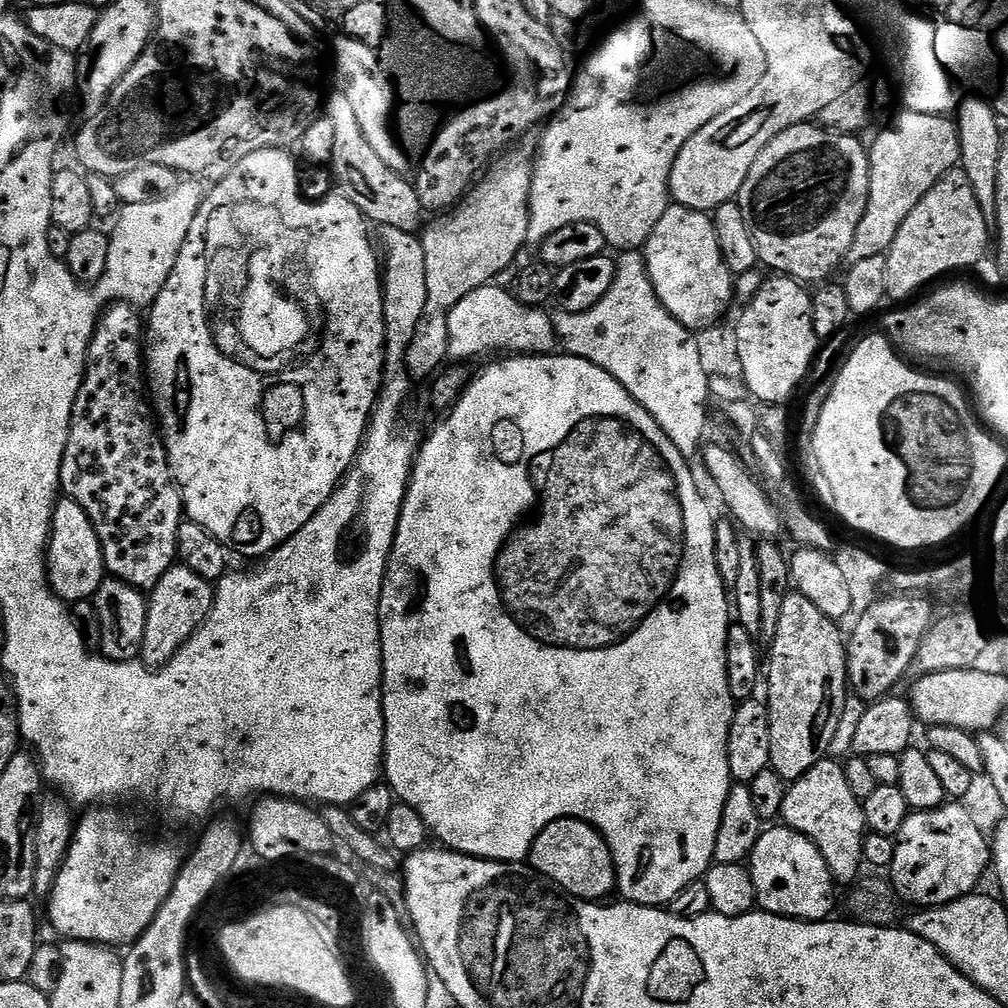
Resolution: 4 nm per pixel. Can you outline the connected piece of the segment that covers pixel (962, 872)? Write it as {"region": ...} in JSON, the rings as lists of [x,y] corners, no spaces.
{"region":[[[945,802],[934,810],[909,811],[902,830],[894,837],[896,849],[890,883],[901,897],[921,909],[937,908],[971,896],[977,891],[984,871],[993,863],[989,837],[964,802]]]}

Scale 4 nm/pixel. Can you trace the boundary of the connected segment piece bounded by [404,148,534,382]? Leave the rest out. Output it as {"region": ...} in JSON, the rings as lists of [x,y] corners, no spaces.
{"region":[[[516,148],[513,152],[505,151],[473,183],[470,191],[455,208],[443,218],[437,219],[440,220],[437,224],[423,229],[426,310],[404,352],[404,366],[413,381],[419,382],[432,375],[435,377],[445,367],[443,364],[449,359],[447,316],[450,310],[471,291],[491,285],[497,279],[495,276],[502,275],[515,262],[516,255],[529,243],[528,194],[533,163],[533,149]]]}

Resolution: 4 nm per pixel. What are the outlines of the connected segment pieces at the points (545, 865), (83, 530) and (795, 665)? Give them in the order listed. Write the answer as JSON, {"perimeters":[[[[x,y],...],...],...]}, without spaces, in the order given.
{"perimeters":[[[[560,819],[542,830],[528,855],[532,868],[562,885],[572,896],[593,902],[605,899],[616,888],[616,867],[604,836],[591,824],[578,819]]],[[[57,499],[56,509],[52,515],[52,537],[48,540],[46,559],[48,584],[52,587],[52,593],[69,605],[76,604],[79,600],[91,601],[98,586],[102,586],[106,579],[104,555],[98,542],[98,534],[94,530],[94,522],[90,522],[86,510],[82,510],[82,506],[78,506],[76,500]]],[[[795,590],[789,591],[788,597],[782,602],[782,618],[778,618],[778,630],[769,648],[772,649],[766,652],[766,703],[770,714],[770,768],[785,782],[791,782],[802,778],[806,770],[828,756],[830,742],[833,741],[843,706],[850,695],[848,649],[837,621],[822,614],[822,610],[818,610],[810,598]]]]}

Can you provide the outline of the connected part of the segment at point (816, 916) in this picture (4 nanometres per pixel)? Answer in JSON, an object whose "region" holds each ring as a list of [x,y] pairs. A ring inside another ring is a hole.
{"region":[[[779,826],[761,831],[758,842],[754,846],[750,857],[750,871],[756,887],[756,903],[765,912],[772,912],[775,916],[790,916],[793,920],[811,920],[819,922],[829,919],[833,915],[832,907],[836,904],[838,885],[832,879],[832,871],[822,858],[818,846],[801,832],[795,832],[787,826]]]}

